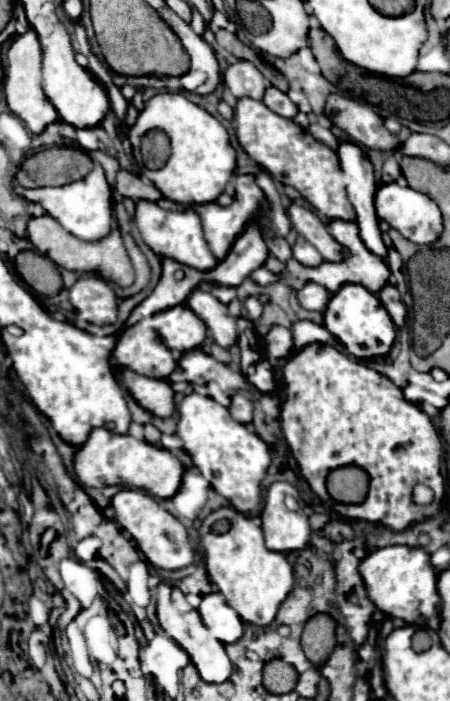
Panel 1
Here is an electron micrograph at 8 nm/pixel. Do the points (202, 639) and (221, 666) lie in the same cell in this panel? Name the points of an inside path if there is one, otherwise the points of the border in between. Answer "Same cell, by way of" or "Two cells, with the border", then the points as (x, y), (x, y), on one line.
Same cell, by way of (213, 652)

